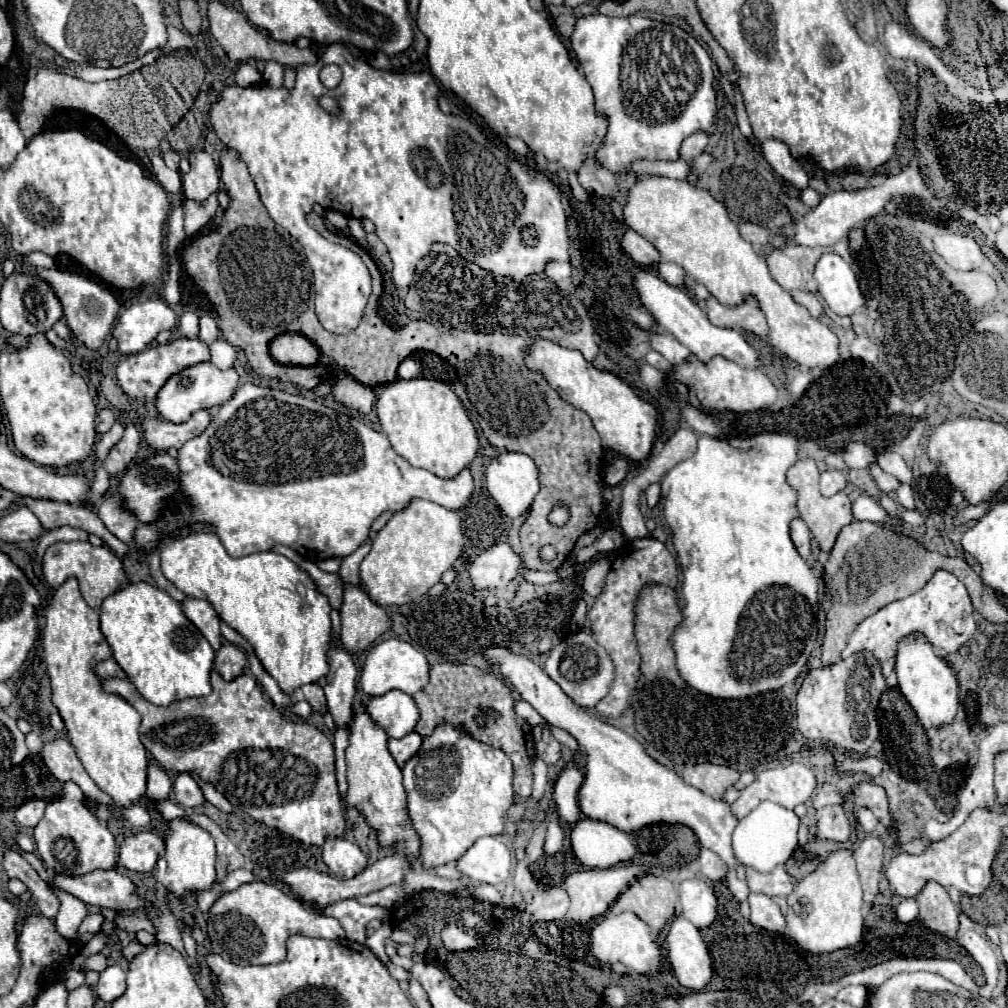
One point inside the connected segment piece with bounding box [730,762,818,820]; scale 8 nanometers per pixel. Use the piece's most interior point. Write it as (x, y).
(791, 785)

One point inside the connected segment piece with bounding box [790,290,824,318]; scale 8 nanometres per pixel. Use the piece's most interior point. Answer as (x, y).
(807, 299)

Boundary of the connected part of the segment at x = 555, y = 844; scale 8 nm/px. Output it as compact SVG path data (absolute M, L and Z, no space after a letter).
M550 820L548 824L548 834L546 834L546 844L544 844L544 852L546 854L556 854L562 850L562 842L564 842L564 832L558 820Z

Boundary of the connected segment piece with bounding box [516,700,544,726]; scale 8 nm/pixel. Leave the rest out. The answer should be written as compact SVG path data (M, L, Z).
M518 700L518 702L516 702L516 712L518 712L526 722L530 722L532 726L542 726L542 724L544 724L542 716L540 716L528 702L524 702L524 700Z

